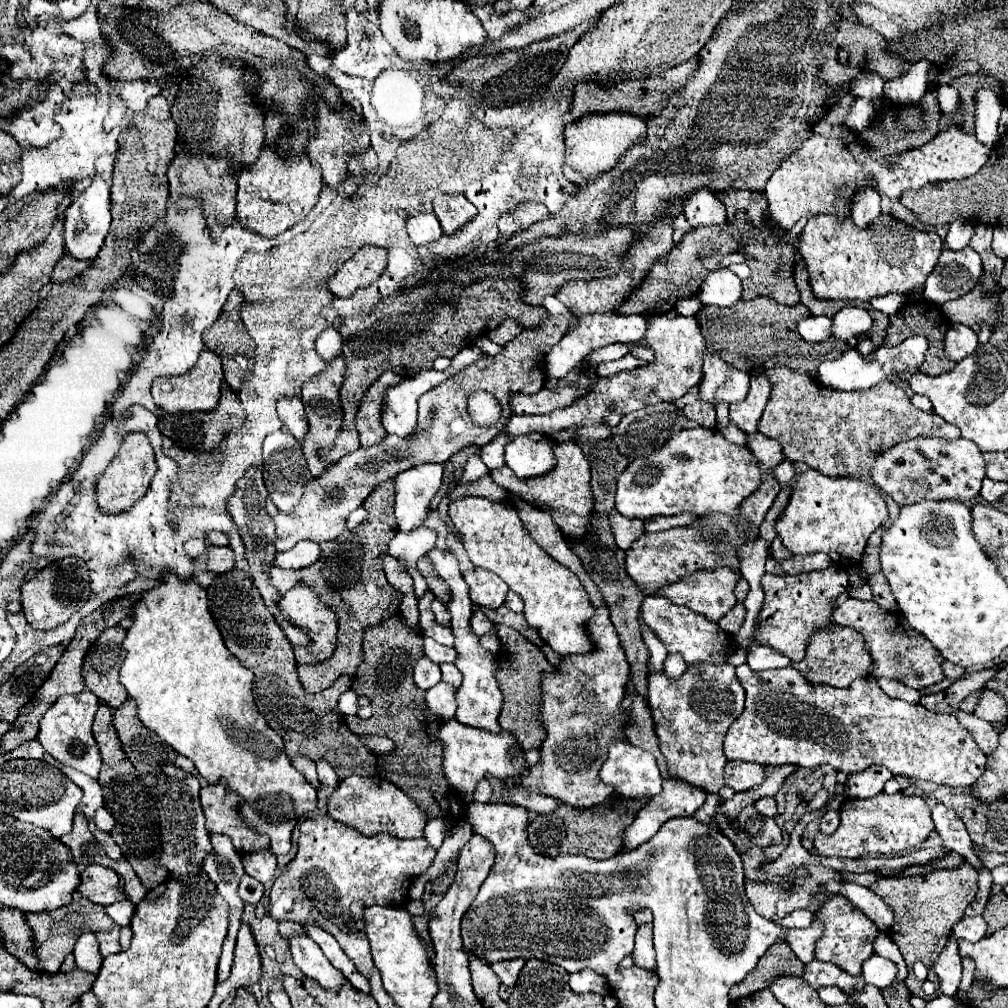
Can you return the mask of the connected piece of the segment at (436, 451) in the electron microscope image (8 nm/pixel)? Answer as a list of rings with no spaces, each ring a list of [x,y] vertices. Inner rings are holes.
[[[568,312],[568,314],[560,314],[560,316],[554,316],[554,314],[548,314],[548,316],[546,316],[546,318],[544,318],[544,322],[542,322],[542,324],[540,324],[540,326],[536,326],[536,328],[524,328],[524,330],[522,330],[522,332],[520,332],[520,334],[518,334],[518,336],[516,336],[516,338],[514,338],[514,340],[510,340],[510,342],[508,342],[508,344],[506,344],[506,346],[504,346],[504,350],[502,350],[502,352],[500,352],[500,354],[496,354],[496,356],[488,356],[488,354],[484,354],[484,356],[480,356],[480,358],[478,358],[478,360],[476,360],[476,362],[474,362],[474,364],[468,364],[468,366],[466,366],[466,368],[464,368],[464,370],[462,370],[462,372],[458,372],[458,374],[456,374],[456,376],[452,376],[452,378],[448,378],[448,380],[444,380],[444,382],[442,382],[442,384],[438,384],[438,386],[436,386],[436,388],[432,388],[432,390],[428,390],[428,392],[424,392],[424,394],[422,394],[422,396],[420,396],[420,400],[418,400],[418,410],[420,410],[420,412],[418,412],[418,426],[416,426],[416,430],[414,430],[414,434],[410,434],[410,436],[406,436],[406,438],[400,438],[400,436],[392,436],[392,434],[388,434],[388,436],[386,436],[386,438],[384,438],[384,440],[382,440],[382,442],[380,442],[380,444],[376,444],[376,446],[368,446],[368,448],[362,448],[362,446],[360,446],[360,448],[358,448],[358,450],[354,450],[354,452],[348,452],[348,454],[346,454],[346,456],[344,456],[344,458],[340,458],[340,460],[338,460],[338,462],[336,462],[336,464],[334,464],[334,466],[330,466],[330,468],[328,468],[328,470],[326,470],[326,472],[324,472],[324,474],[322,474],[322,476],[318,476],[318,478],[314,478],[314,480],[310,480],[310,482],[306,482],[306,484],[304,484],[304,494],[302,494],[302,498],[300,498],[300,502],[298,502],[298,504],[296,504],[296,506],[294,506],[294,510],[292,510],[292,512],[290,512],[290,514],[286,514],[286,512],[282,512],[282,510],[278,510],[278,512],[276,512],[276,514],[270,514],[270,518],[272,518],[272,522],[274,522],[274,524],[276,524],[276,540],[274,540],[274,548],[276,548],[276,550],[278,550],[278,552],[284,552],[284,550],[290,550],[290,548],[292,548],[292,546],[294,546],[294,544],[298,544],[298,542],[300,542],[300,540],[310,540],[310,542],[316,542],[316,544],[320,544],[320,542],[326,542],[326,540],[334,540],[334,538],[336,538],[336,536],[338,536],[338,534],[342,534],[342,530],[344,530],[344,528],[346,528],[346,518],[348,518],[348,514],[350,514],[350,512],[352,512],[352,510],[356,510],[356,508],[358,508],[358,506],[362,506],[362,502],[364,502],[364,500],[366,500],[366,496],[368,496],[368,494],[370,494],[370,492],[372,492],[372,490],[374,490],[374,488],[376,488],[376,486],[378,486],[378,484],[380,484],[380,482],[384,482],[384,480],[388,480],[388,478],[394,478],[394,476],[396,476],[396,474],[398,474],[398,472],[402,472],[402,470],[408,470],[408,468],[414,468],[414,466],[418,466],[418,464],[424,464],[424,462],[446,462],[446,460],[448,460],[448,458],[450,458],[450,456],[452,456],[452,454],[456,454],[456,452],[458,452],[458,450],[462,450],[462,448],[466,448],[466,446],[484,446],[484,444],[488,444],[488,442],[490,442],[490,440],[492,440],[492,438],[494,438],[494,436],[498,436],[498,434],[500,434],[500,432],[502,432],[502,426],[504,426],[504,424],[506,424],[506,422],[508,422],[508,418],[510,418],[510,416],[512,416],[512,410],[510,410],[510,404],[508,404],[508,400],[510,400],[510,396],[514,396],[514,394],[518,394],[518,392],[522,392],[522,394],[536,394],[536,392],[540,392],[540,390],[542,390],[542,386],[544,386],[544,380],[546,380],[546,368],[544,368],[544,356],[546,356],[546,354],[548,354],[548,348],[552,348],[552,344],[556,344],[556,342],[558,342],[558,340],[560,340],[560,336],[562,336],[562,334],[564,334],[564,332],[566,332],[566,330],[568,330],[568,326],[570,326],[570,320],[572,320],[572,316],[574,316],[574,314],[572,314],[572,312]],[[476,388],[484,388],[484,390],[488,390],[488,392],[492,392],[492,394],[494,394],[494,396],[496,396],[496,400],[500,400],[500,404],[504,404],[504,420],[500,420],[500,424],[502,424],[502,426],[500,426],[500,424],[496,424],[496,428],[480,428],[480,426],[476,426],[476,424],[472,424],[472,422],[470,422],[470,420],[468,420],[468,410],[466,410],[466,408],[464,408],[464,400],[468,400],[468,392],[476,392]]]

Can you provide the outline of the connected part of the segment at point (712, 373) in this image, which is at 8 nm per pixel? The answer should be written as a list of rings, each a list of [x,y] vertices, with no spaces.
[[[710,348],[704,350],[704,378],[700,384],[700,398],[712,404],[742,402],[750,388],[748,372],[732,368]]]

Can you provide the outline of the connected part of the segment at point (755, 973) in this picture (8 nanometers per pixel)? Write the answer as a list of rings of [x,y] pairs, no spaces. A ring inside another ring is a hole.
[[[778,940],[758,960],[756,968],[746,976],[746,980],[732,986],[730,998],[738,1000],[758,990],[764,990],[772,980],[780,976],[802,976],[802,974],[804,974],[804,964],[796,958],[796,954],[790,950],[790,946],[784,940]]]

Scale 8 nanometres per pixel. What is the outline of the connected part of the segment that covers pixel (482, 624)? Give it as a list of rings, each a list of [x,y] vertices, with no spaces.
[[[472,606],[470,626],[472,626],[472,632],[474,632],[476,636],[484,636],[484,634],[492,628],[492,622],[484,616],[484,612],[482,612],[478,606]]]

